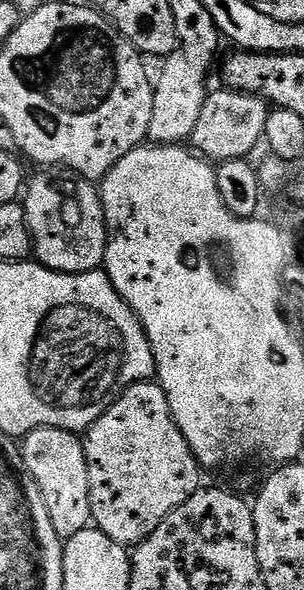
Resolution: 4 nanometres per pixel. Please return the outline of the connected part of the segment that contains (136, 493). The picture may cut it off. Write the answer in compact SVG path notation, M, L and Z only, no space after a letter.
M153 380L141 381L122 392L118 401L112 403L112 407L108 407L108 411L104 411L104 415L100 415L100 419L85 430L84 444L93 524L104 531L108 539L121 545L137 547L147 541L169 513L176 511L176 507L183 505L196 490L203 488L204 470L198 464L196 455L192 455L188 439L184 439L180 427L176 427L176 419L172 419L162 386Z

